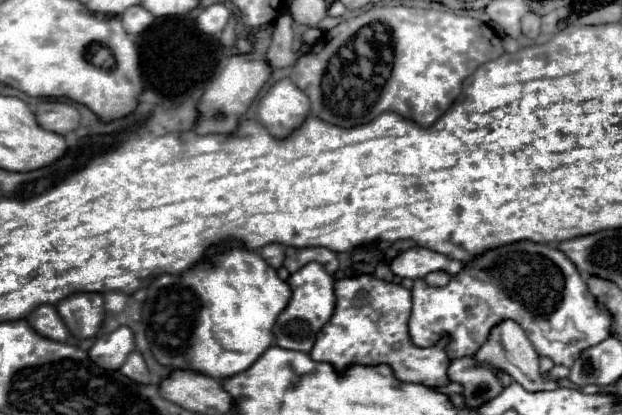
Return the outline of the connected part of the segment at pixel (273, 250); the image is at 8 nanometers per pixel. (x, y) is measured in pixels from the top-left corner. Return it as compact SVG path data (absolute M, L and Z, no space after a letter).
M270 243L270 245L266 245L266 247L260 249L260 255L264 257L264 261L270 267L278 269L282 265L282 261L284 261L284 247L278 245L278 243Z

